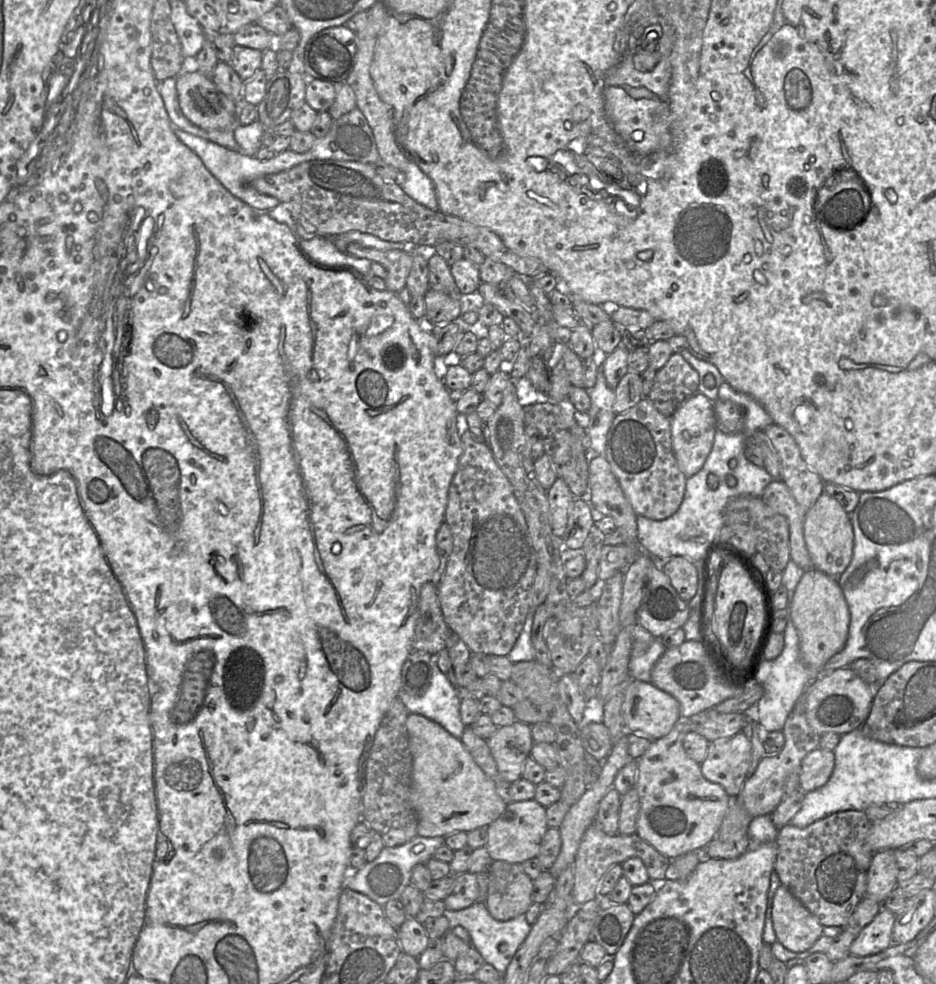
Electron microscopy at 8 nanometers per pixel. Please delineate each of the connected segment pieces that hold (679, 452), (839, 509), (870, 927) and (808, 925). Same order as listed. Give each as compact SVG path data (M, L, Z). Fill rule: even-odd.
M696 393L686 399L671 416L672 449L677 464L689 478L699 472L711 452L716 432L714 403L704 394Z
M824 491L805 515L804 539L812 568L831 577L839 577L849 566L854 547L854 531L850 514L834 497Z
M882 910L855 937L850 946L850 955L865 957L880 953L890 947L895 924L895 913Z
M783 884L773 898L772 920L777 940L791 952L808 950L823 935L824 926Z

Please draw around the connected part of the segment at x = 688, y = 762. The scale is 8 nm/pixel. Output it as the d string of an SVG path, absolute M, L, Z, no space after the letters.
M680 717L667 735L652 740L650 747L636 760L637 779L634 787L640 800L636 834L670 859L686 852L701 852L704 855L704 848L716 837L731 800L723 786L706 779L700 764L686 754L683 739L690 731L690 724L684 724L685 718Z

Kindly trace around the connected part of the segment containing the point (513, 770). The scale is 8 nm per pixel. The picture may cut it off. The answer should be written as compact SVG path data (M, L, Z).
M516 720L511 725L498 727L487 744L504 781L511 784L522 778L534 744L531 725Z

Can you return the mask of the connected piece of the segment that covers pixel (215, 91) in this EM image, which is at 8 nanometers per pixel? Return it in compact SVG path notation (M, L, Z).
M196 71L175 78L180 109L192 124L205 130L234 127L241 103L222 93L211 77Z

